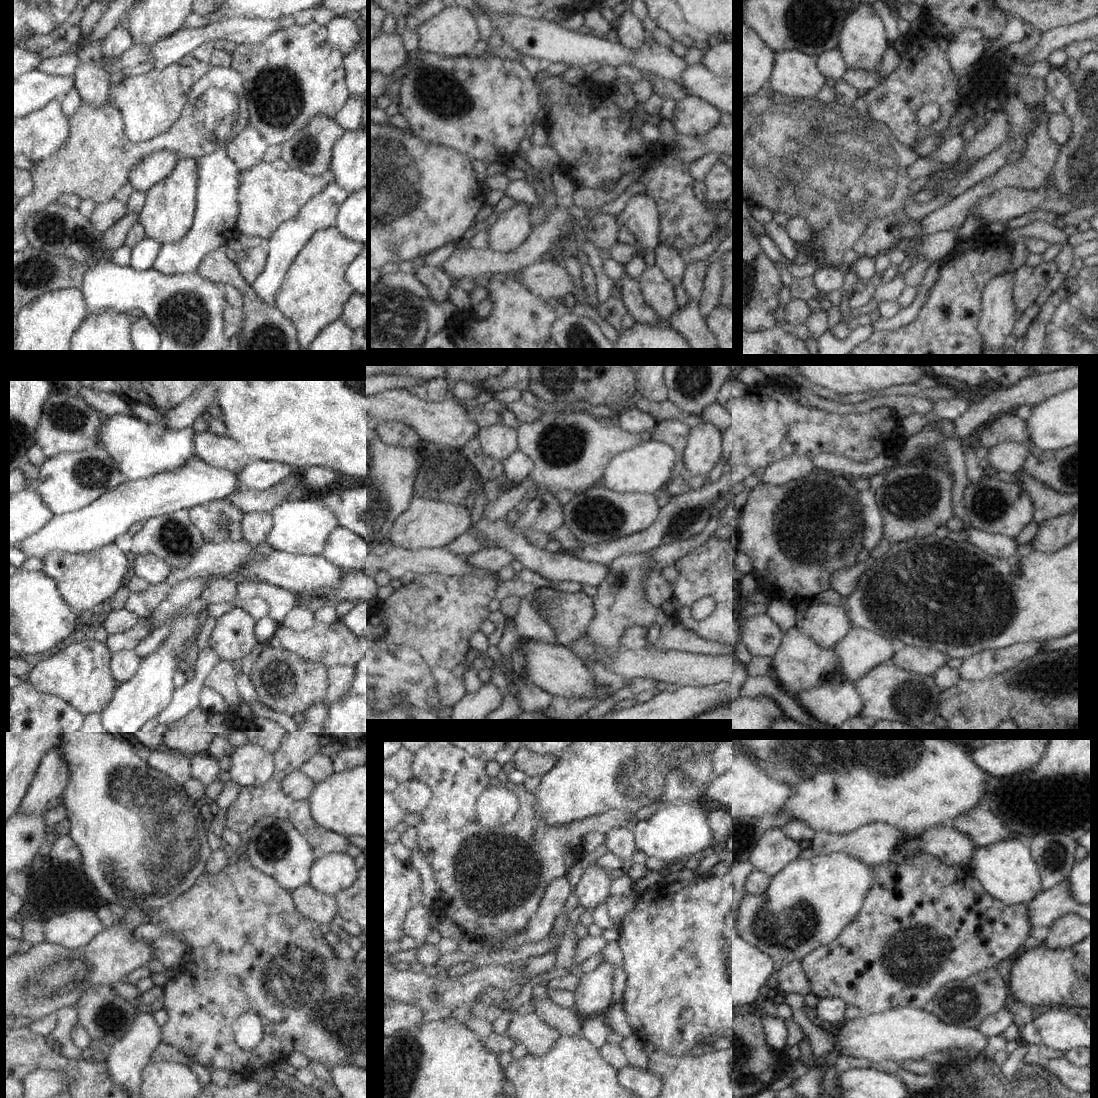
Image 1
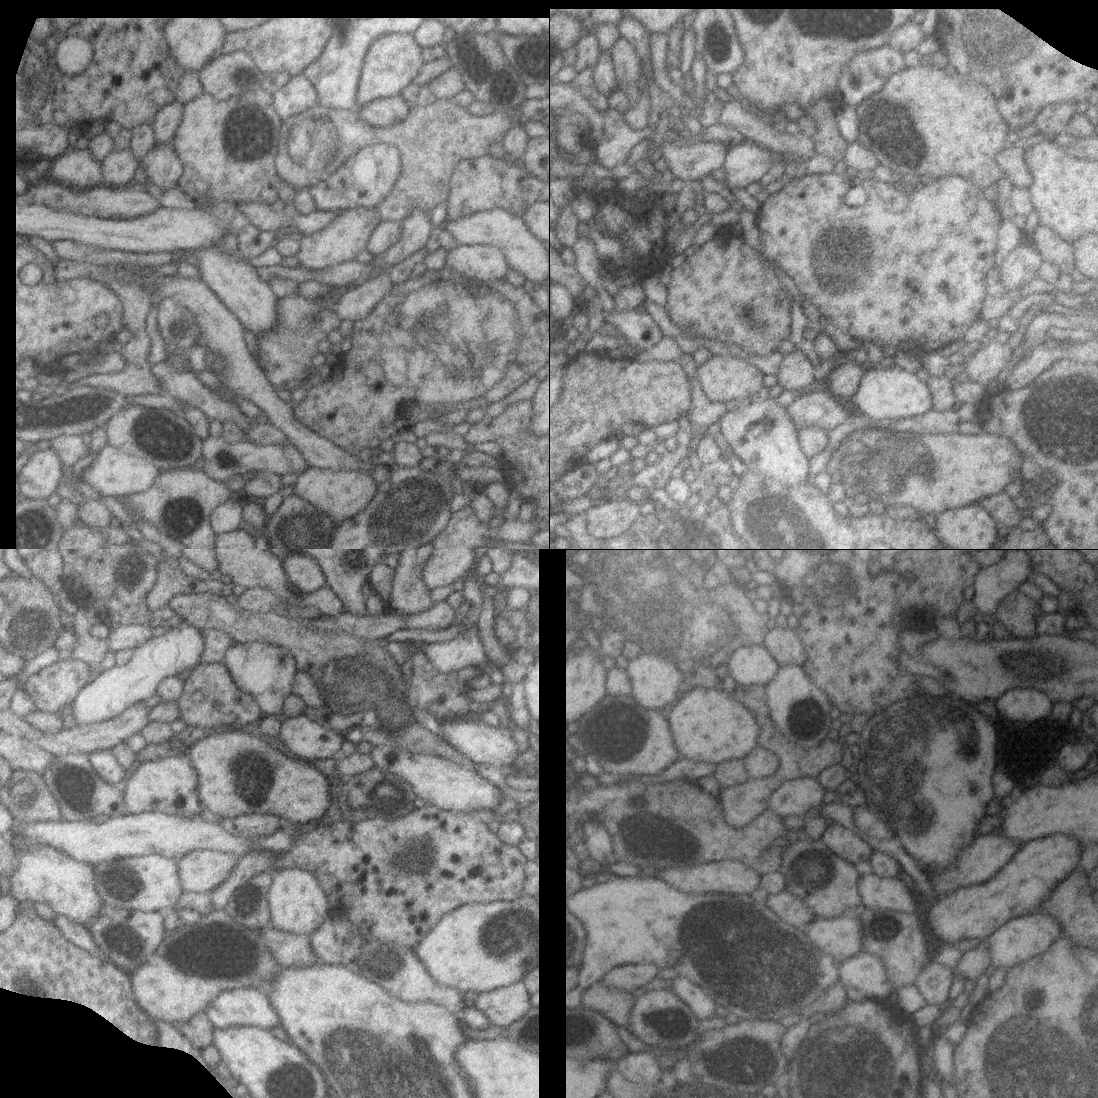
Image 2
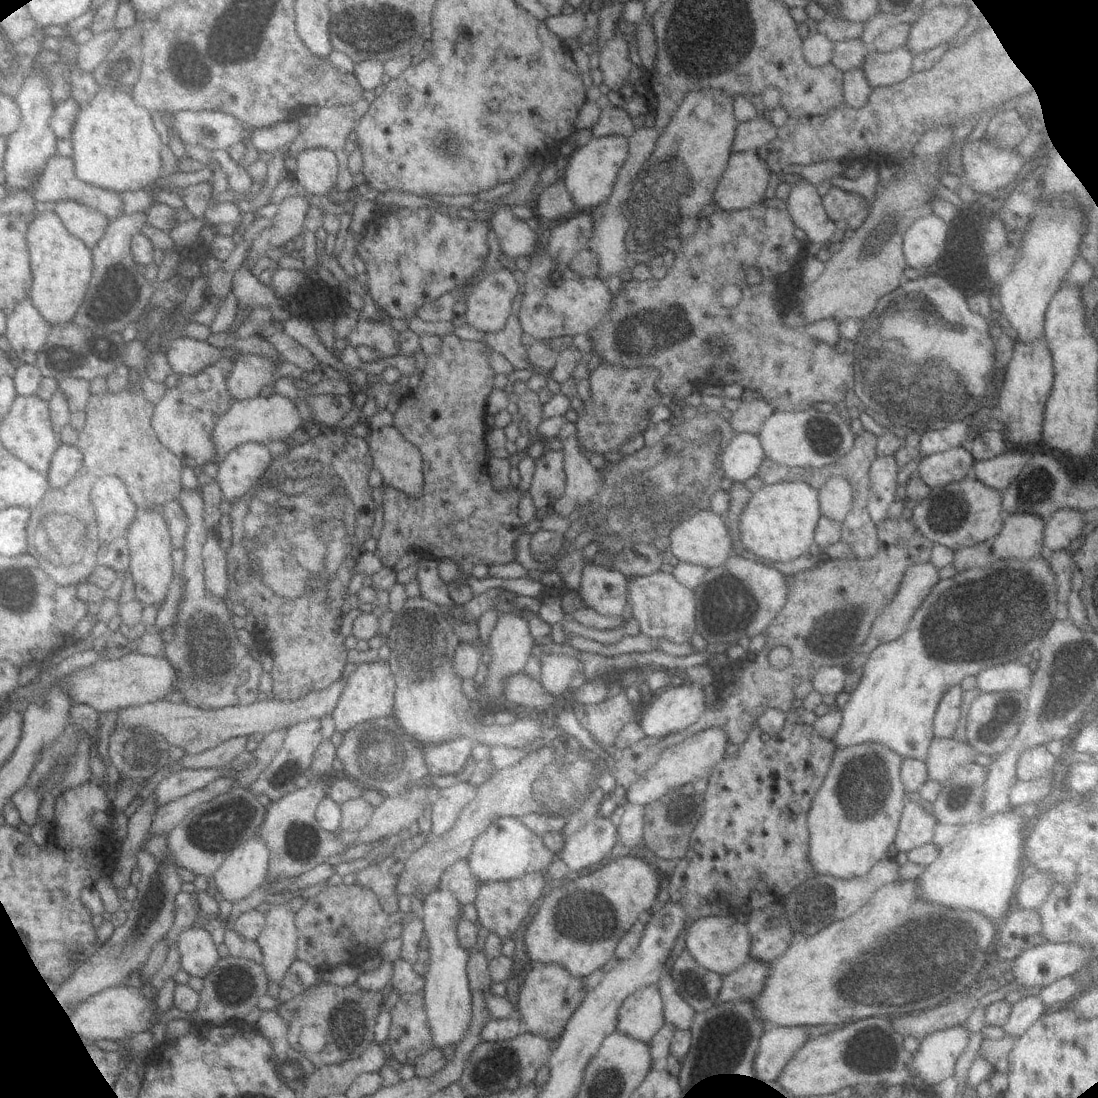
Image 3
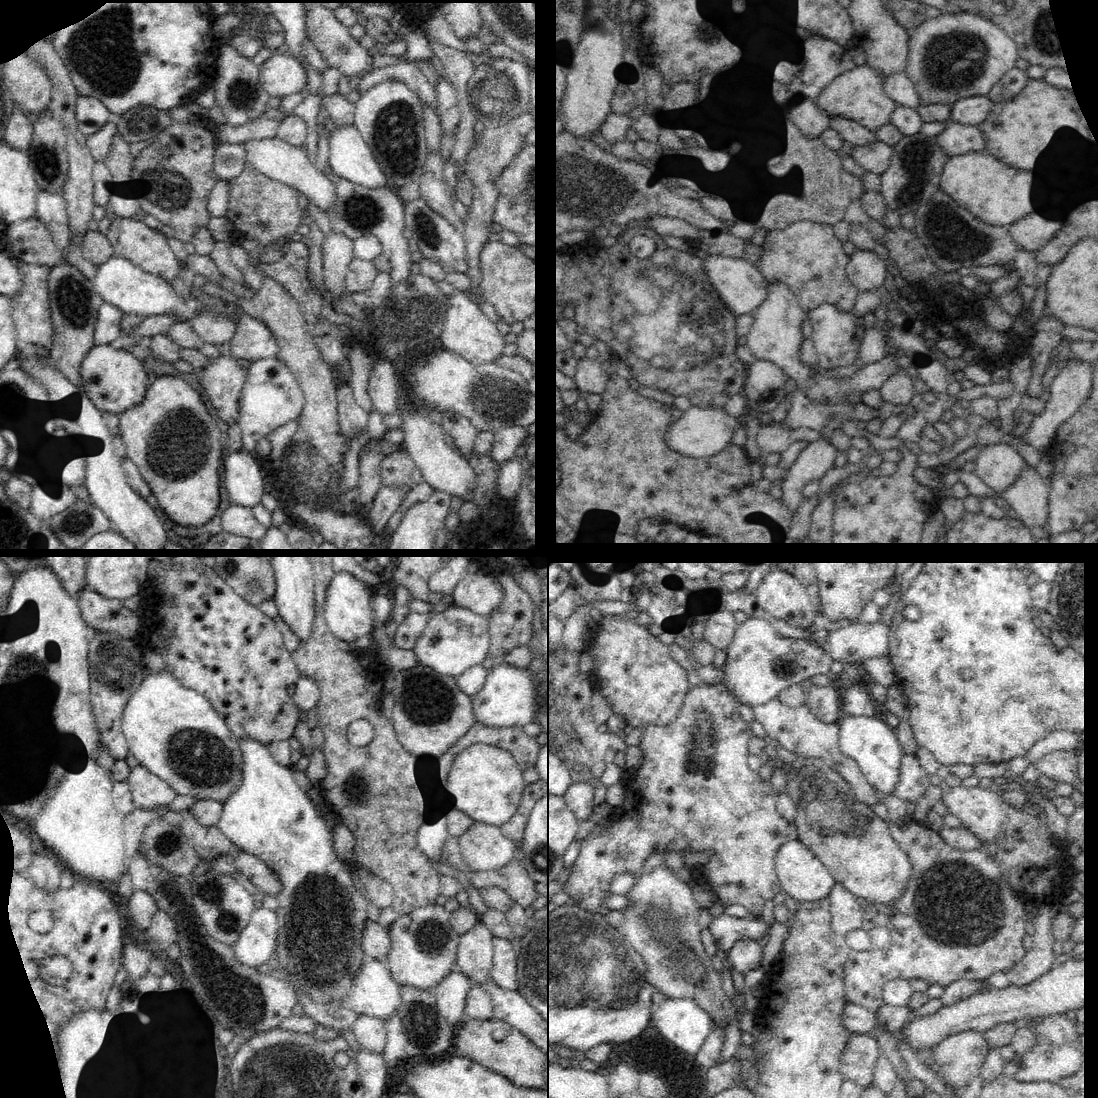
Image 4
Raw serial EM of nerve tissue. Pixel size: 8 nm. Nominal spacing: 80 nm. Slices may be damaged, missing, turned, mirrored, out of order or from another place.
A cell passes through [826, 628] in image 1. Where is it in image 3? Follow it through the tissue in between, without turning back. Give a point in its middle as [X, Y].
[1060, 529]

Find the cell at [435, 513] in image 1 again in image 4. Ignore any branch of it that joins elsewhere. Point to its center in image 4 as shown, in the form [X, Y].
[468, 332]

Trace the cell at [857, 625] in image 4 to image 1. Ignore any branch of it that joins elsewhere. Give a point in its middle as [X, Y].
[385, 53]

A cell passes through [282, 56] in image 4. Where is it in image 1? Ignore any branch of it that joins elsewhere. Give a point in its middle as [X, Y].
[703, 444]

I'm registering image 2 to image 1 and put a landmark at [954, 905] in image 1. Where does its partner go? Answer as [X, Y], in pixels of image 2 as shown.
[359, 890]

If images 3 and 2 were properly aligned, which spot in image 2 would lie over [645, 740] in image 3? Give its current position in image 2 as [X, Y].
[427, 730]

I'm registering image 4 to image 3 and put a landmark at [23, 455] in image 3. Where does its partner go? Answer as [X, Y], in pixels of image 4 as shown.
[836, 87]

